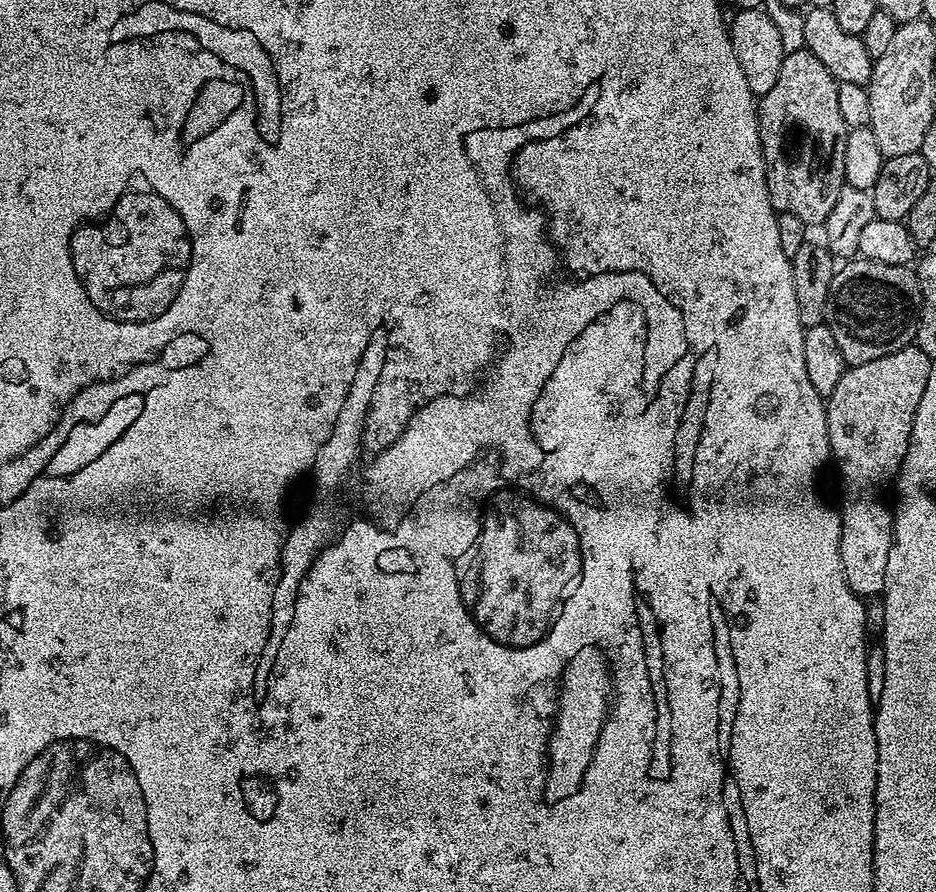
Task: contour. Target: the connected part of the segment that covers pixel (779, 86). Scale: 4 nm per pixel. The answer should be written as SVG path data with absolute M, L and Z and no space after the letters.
M797 47L797 52L789 51L782 62L782 70L778 70L778 82L774 82L770 94L759 97L758 119L760 121L760 141L764 155L764 169L770 202L777 213L794 214L805 226L823 225L838 196L845 186L844 151L846 138L850 131L842 118L838 107L838 82L810 54L807 48Z

